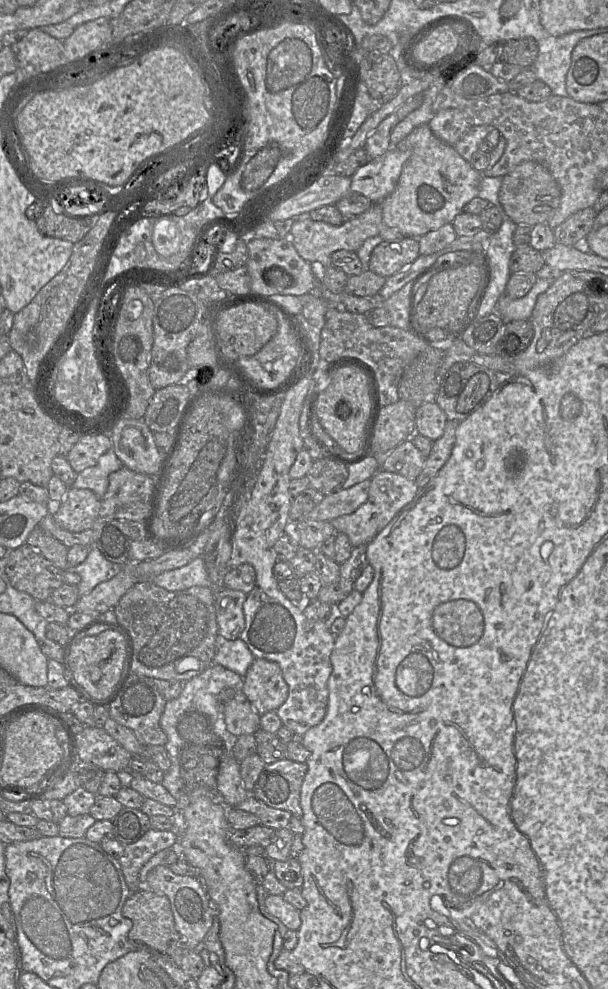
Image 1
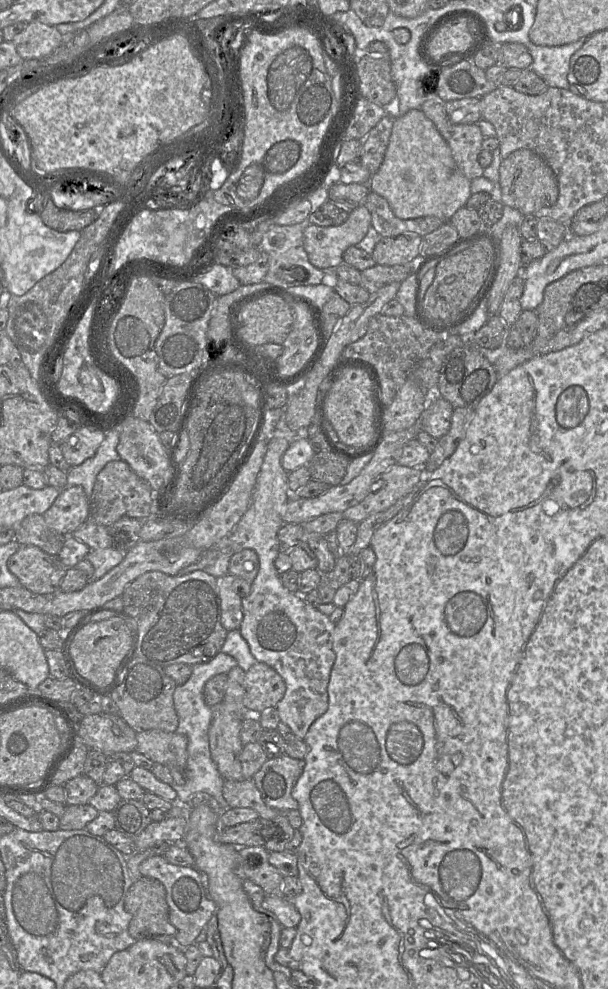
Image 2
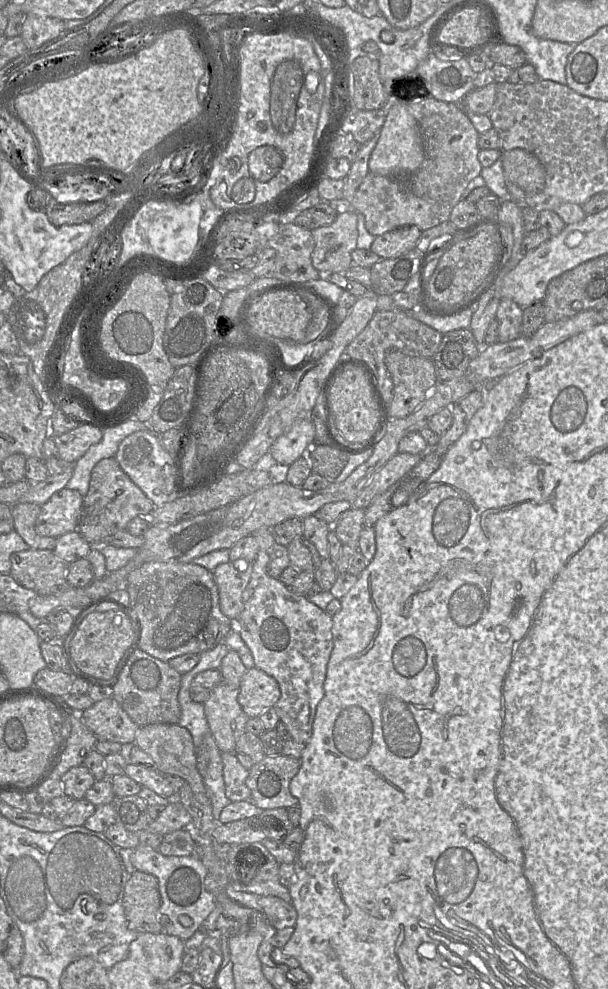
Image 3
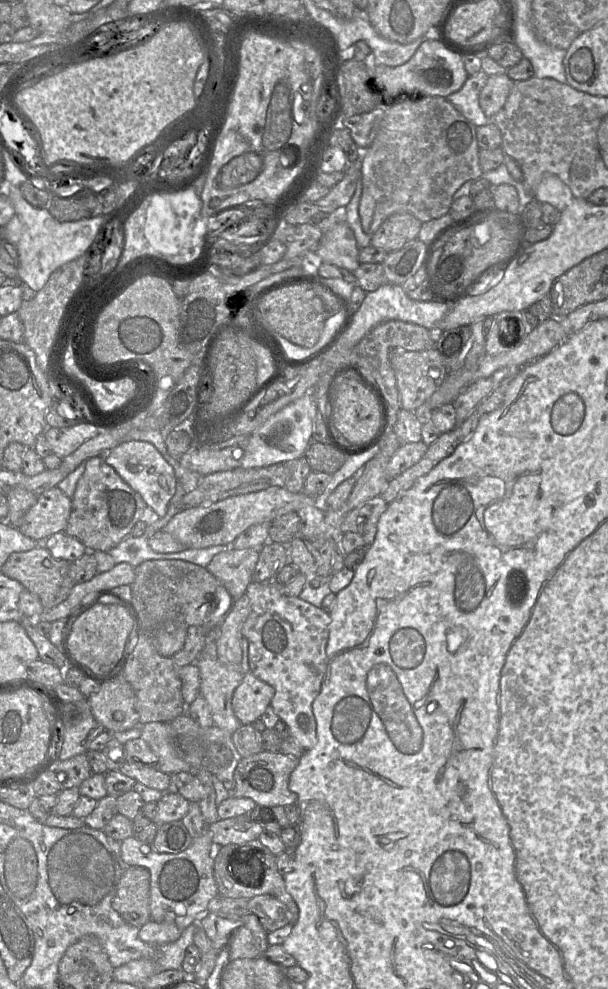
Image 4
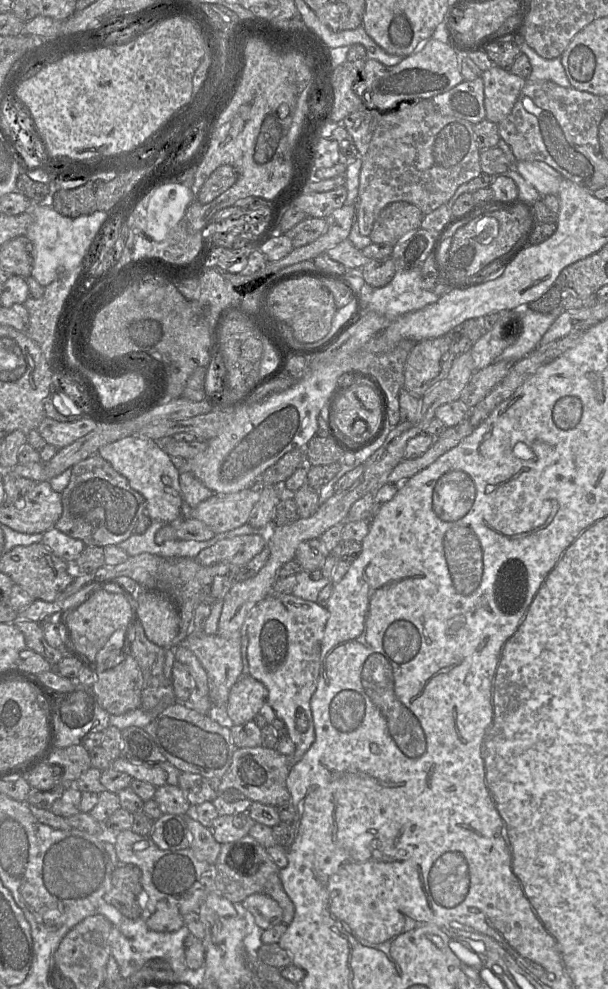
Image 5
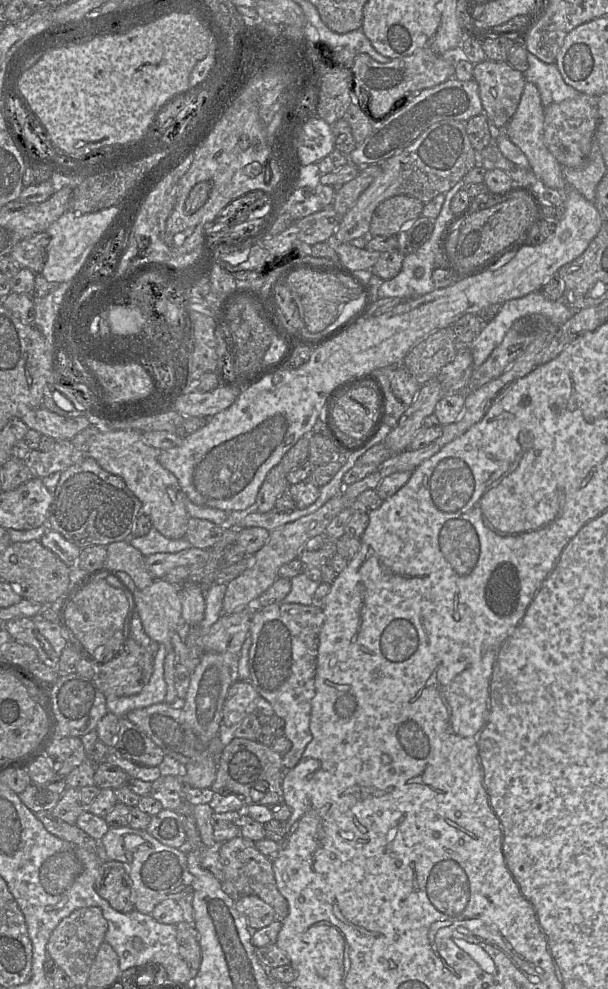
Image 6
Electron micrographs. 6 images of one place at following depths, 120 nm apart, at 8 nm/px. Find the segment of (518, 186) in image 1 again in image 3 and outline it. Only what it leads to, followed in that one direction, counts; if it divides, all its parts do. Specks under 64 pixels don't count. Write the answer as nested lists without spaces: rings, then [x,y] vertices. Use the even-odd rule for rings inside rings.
[[[516,148],[502,151],[501,158],[505,179],[528,194],[537,194],[545,188],[546,171],[534,154]]]

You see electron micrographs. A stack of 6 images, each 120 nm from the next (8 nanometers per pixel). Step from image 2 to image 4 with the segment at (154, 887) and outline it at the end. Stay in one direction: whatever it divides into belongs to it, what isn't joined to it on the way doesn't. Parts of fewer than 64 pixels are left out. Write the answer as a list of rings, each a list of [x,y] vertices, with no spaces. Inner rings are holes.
[[[128,866],[119,881],[112,908],[128,924],[141,928],[150,918],[150,872],[142,866]]]

